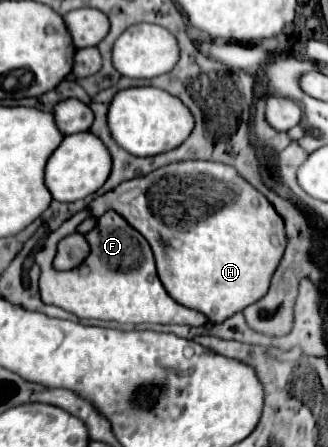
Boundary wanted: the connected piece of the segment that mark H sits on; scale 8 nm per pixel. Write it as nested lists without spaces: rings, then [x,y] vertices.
[[[181,161],[165,165],[129,183],[135,181],[137,185],[133,185],[133,189],[127,189],[125,181],[113,191],[97,197],[89,209],[93,217],[101,217],[109,209],[121,213],[129,225],[133,225],[149,241],[155,253],[159,279],[177,303],[203,313],[209,323],[221,323],[265,297],[271,277],[285,253],[287,235],[283,219],[277,215],[267,197],[247,183],[235,167],[211,161]]]

